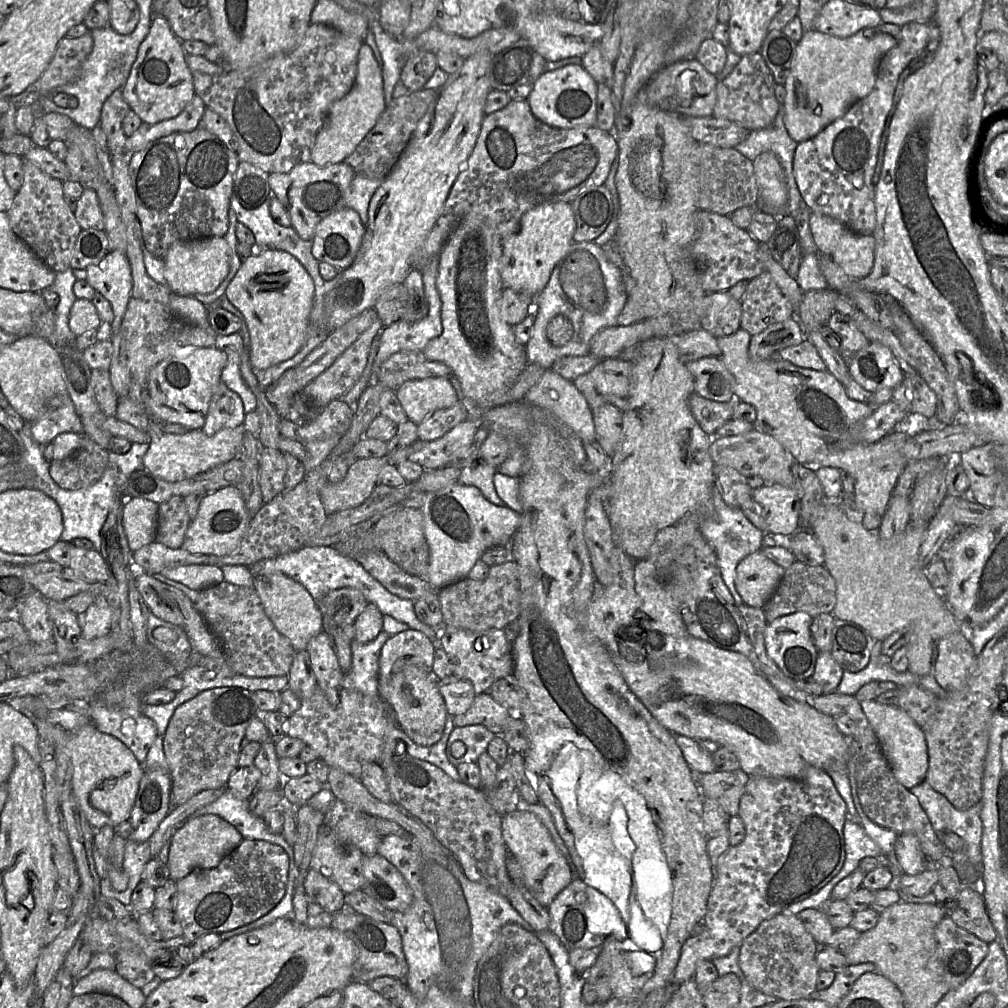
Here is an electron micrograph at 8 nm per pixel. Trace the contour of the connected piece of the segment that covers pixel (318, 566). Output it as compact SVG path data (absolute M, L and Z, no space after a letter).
M305 546L298 550L265 559L248 566L254 577L270 573L283 573L301 583L315 601L321 600L329 591L350 587L362 592L368 603L374 604L383 615L391 615L408 625L410 629L423 632L436 643L441 627L434 628L422 623L416 616L414 603L410 599L400 598L389 592L379 581L370 575L354 558L345 556L331 546Z

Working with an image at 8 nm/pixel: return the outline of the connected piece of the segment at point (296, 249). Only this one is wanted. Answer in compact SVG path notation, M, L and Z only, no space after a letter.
M270 190L270 200L254 209L244 208L235 196L231 196L230 208L235 212L237 221L248 227L255 237L255 244L259 248L272 248L282 250L293 255L306 269L314 282L314 299L310 318L318 321L323 315L324 296L336 285L336 277L333 280L324 280L319 272L319 261L312 255L312 241L302 239L293 227L284 227L276 223L270 214L270 202L274 195Z

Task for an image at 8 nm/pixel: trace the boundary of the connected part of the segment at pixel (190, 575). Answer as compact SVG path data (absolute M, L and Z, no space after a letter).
M191 564L165 568L160 574L199 592L225 581L224 573L217 565Z

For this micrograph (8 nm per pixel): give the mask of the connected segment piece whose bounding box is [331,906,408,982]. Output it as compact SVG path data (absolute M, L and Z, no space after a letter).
M342 907L332 914L333 928L349 936L356 945L357 958L354 964L353 980L370 982L381 976L391 976L404 980L408 974L408 963L403 951L399 930L382 921L357 913L352 907Z

